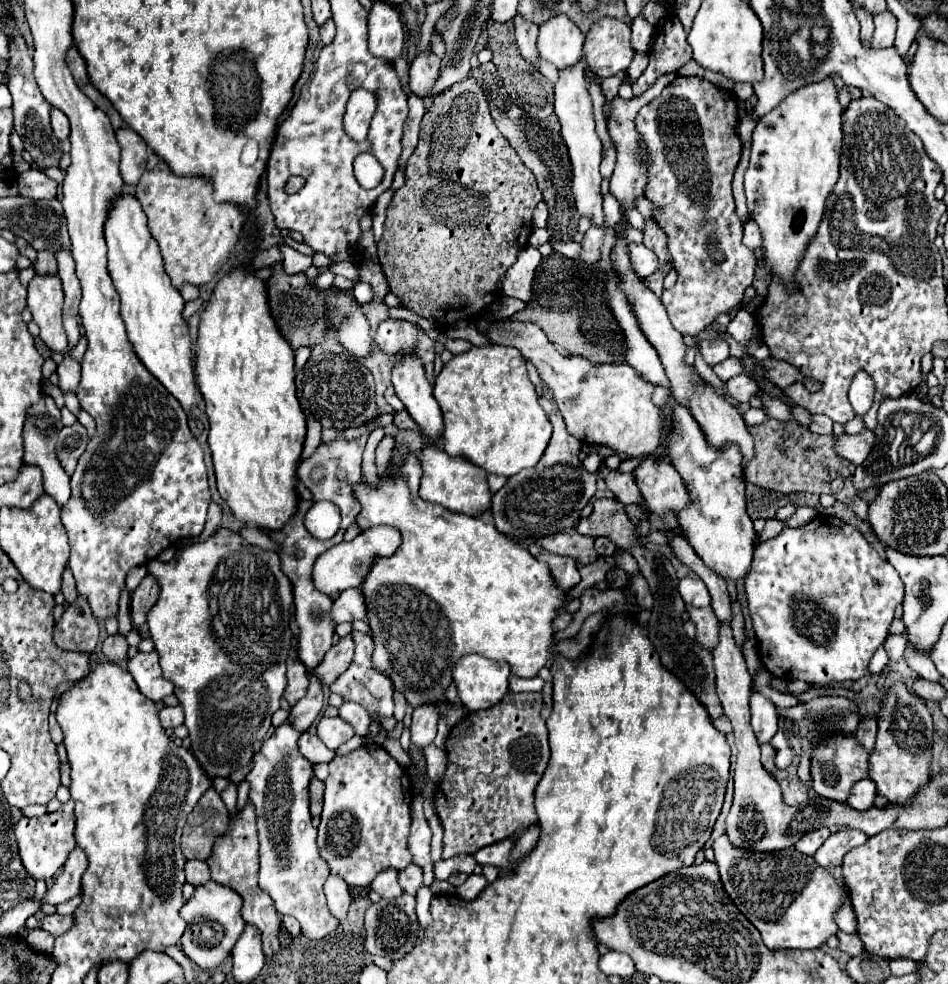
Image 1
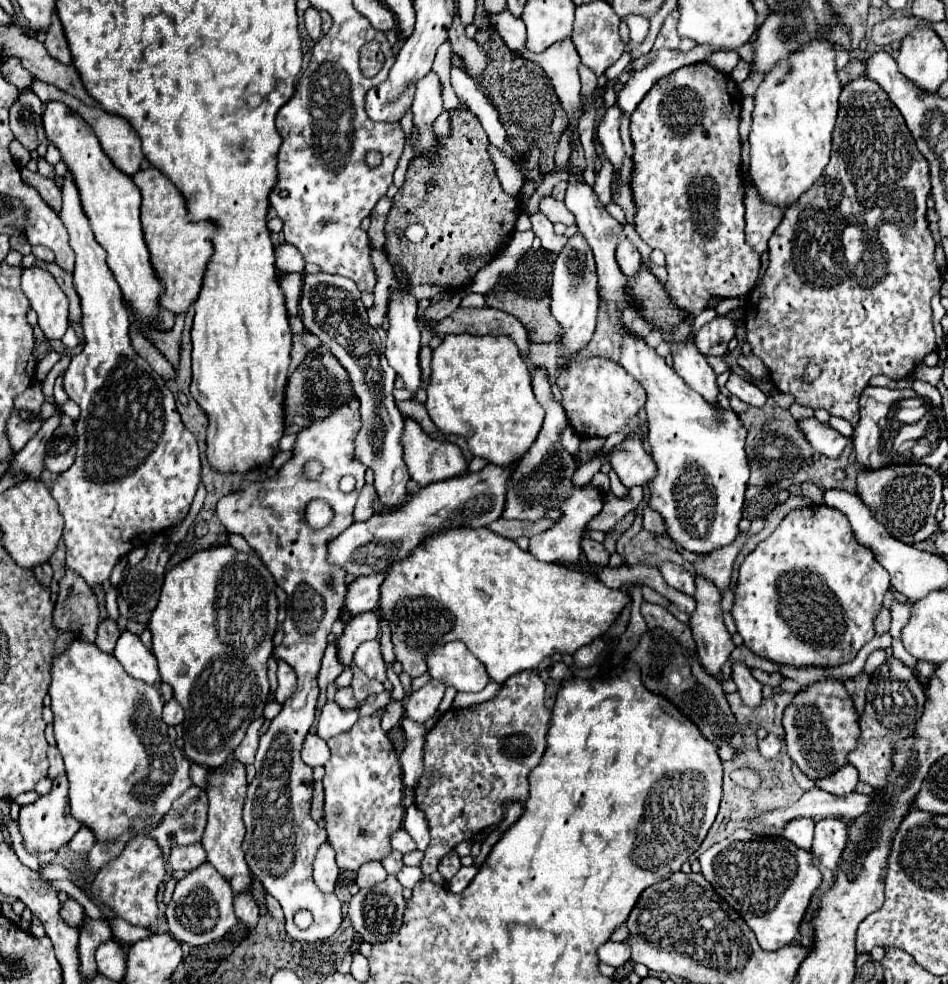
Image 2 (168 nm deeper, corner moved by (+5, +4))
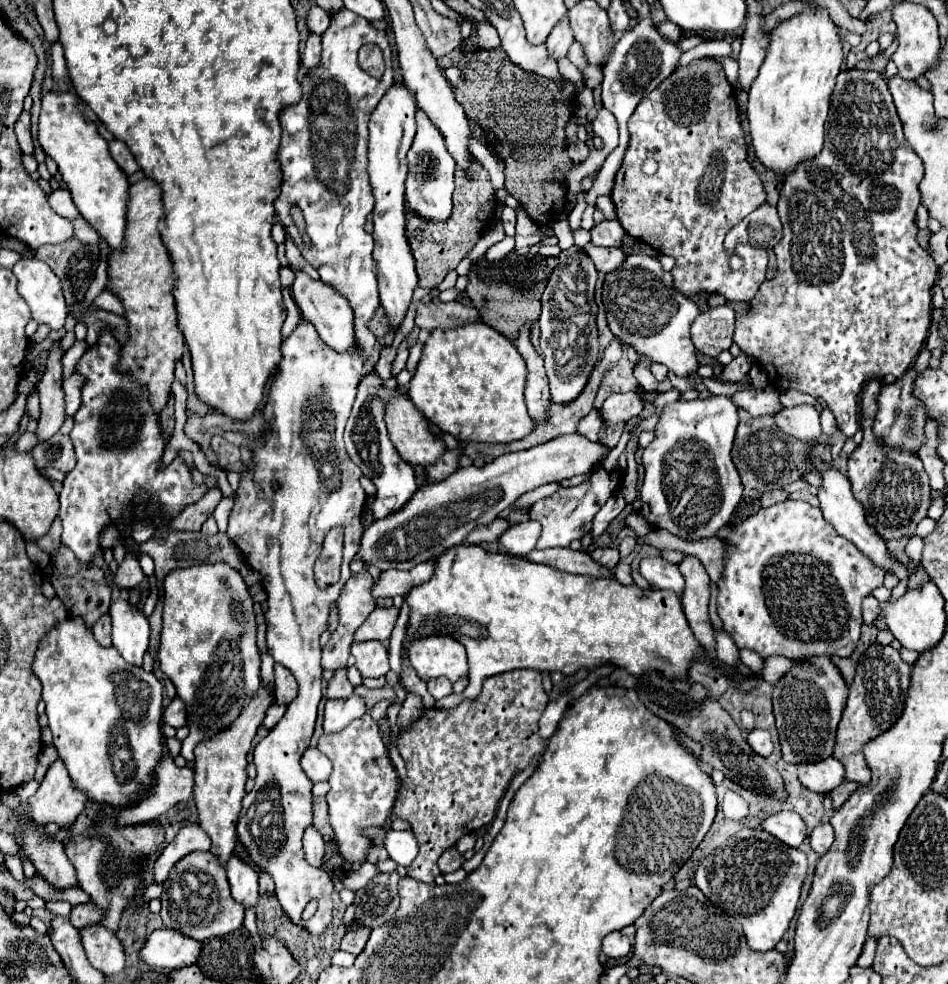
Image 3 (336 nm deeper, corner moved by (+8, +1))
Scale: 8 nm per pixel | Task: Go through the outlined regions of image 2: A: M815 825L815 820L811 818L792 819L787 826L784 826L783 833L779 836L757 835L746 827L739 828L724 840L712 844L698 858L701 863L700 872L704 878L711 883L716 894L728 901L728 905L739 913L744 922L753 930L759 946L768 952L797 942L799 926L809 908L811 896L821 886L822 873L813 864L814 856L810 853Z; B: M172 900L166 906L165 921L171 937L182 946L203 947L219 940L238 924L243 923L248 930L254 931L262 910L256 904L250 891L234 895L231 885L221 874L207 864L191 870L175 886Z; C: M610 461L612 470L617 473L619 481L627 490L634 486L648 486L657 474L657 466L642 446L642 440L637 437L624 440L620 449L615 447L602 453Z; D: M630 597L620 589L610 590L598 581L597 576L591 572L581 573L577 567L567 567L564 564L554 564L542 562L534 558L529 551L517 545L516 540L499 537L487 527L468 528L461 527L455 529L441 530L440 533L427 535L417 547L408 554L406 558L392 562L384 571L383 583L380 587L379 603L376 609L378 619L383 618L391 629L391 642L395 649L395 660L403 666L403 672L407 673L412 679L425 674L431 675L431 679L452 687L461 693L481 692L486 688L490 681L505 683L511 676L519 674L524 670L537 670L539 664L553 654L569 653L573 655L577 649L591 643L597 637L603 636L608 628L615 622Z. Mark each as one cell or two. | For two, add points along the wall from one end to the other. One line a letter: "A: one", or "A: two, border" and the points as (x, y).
A: two, border (781, 835), (802, 849), (809, 851)
B: two, border (234, 895), (233, 913), (238, 920)
C: one
D: two, border (428, 671), (425, 657), (434, 648), (448, 641), (459, 640), (479, 659), (492, 680)

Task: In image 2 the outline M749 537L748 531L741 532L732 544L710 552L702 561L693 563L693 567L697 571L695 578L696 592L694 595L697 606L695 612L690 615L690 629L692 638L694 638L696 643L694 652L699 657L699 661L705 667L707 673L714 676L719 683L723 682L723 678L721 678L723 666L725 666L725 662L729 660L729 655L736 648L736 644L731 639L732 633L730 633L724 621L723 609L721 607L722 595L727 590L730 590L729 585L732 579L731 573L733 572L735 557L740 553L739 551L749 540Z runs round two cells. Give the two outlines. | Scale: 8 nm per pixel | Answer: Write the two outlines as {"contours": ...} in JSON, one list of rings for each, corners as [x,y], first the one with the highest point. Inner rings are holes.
{"contours":[[[[748,531],[741,532],[732,544],[710,552],[702,561],[693,563],[697,575],[709,580],[712,585],[715,585],[717,591],[724,595],[727,590],[730,590],[729,585],[732,579],[731,573],[733,572],[735,557],[740,553],[739,551],[749,540],[749,537]]],[[[696,575],[695,583],[696,592],[694,597],[697,606],[695,612],[690,615],[690,629],[692,638],[694,638],[694,642],[696,643],[694,652],[699,657],[699,661],[705,667],[707,673],[714,676],[721,683],[723,682],[721,671],[726,664],[725,662],[729,660],[729,655],[735,650],[736,644],[731,639],[732,633],[730,633],[724,621],[723,609],[721,607],[722,595],[720,592],[717,591],[715,585],[712,585],[709,580],[702,576]]]]}

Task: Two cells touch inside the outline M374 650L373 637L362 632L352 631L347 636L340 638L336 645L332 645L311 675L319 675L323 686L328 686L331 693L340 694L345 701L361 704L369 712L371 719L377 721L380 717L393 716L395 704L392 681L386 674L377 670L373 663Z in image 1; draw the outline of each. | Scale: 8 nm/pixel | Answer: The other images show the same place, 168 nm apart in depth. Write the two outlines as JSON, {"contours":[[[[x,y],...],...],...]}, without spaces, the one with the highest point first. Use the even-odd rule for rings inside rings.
{"contours":[[[[352,631],[355,642],[355,652],[352,663],[348,670],[341,674],[329,688],[331,693],[340,694],[345,701],[356,702],[369,712],[371,719],[376,721],[380,717],[393,716],[395,704],[393,702],[393,684],[392,681],[375,668],[373,663],[373,652],[375,650],[373,637],[362,632]]],[[[350,633],[340,638],[336,645],[332,645],[332,648],[324,655],[322,662],[311,672],[311,675],[319,675],[323,681],[323,686],[329,687],[341,674],[348,670],[354,652],[355,642],[352,633]]]]}

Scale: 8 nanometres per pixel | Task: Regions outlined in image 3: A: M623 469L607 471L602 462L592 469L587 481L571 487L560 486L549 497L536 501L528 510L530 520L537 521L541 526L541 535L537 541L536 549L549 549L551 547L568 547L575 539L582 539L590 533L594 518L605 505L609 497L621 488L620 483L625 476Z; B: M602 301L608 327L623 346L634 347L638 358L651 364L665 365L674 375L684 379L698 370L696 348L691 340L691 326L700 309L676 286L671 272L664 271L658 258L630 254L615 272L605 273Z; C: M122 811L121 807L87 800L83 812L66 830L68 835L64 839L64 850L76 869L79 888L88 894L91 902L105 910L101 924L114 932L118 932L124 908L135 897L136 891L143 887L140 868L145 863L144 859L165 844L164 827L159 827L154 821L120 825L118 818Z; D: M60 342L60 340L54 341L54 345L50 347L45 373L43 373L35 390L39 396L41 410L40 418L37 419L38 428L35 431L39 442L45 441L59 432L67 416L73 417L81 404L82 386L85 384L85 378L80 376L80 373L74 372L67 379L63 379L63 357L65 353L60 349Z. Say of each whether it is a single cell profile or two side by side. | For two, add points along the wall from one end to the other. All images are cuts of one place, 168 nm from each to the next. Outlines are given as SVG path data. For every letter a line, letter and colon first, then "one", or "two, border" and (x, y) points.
A: one
B: one
C: one
D: two, border (63, 379), (64, 410), (67, 415)

